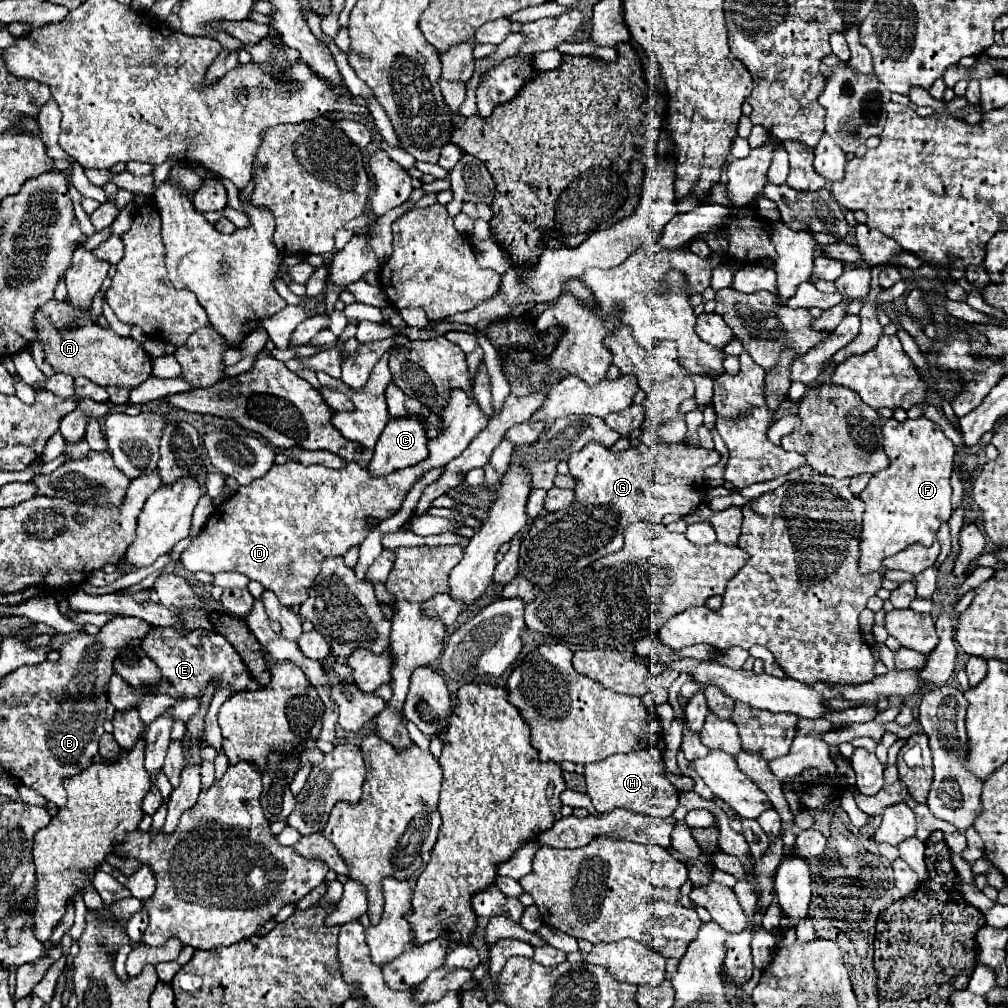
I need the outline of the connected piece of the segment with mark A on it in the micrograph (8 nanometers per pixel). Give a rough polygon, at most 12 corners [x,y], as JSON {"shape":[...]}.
{"shape":[[48,301],[36,341],[56,373],[100,387],[152,375],[142,343],[92,321],[88,309]]}

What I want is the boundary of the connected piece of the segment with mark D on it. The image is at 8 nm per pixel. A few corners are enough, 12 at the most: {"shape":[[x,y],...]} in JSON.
{"shape":[[464,389],[428,459],[386,477],[274,465],[182,551],[192,573],[244,573],[292,607],[324,557],[400,509],[422,471],[486,427]]}

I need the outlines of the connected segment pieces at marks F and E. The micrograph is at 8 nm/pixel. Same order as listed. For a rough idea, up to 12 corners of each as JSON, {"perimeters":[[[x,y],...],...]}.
{"perimeters":[[[926,417],[884,427],[860,493],[860,573],[952,515],[956,445]],[[152,627],[150,693],[198,697],[210,681],[256,689],[216,631]]]}

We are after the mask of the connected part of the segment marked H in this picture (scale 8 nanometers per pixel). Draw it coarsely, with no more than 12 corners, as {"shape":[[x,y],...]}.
{"shape":[[660,749],[584,767],[598,813],[672,815]]}

